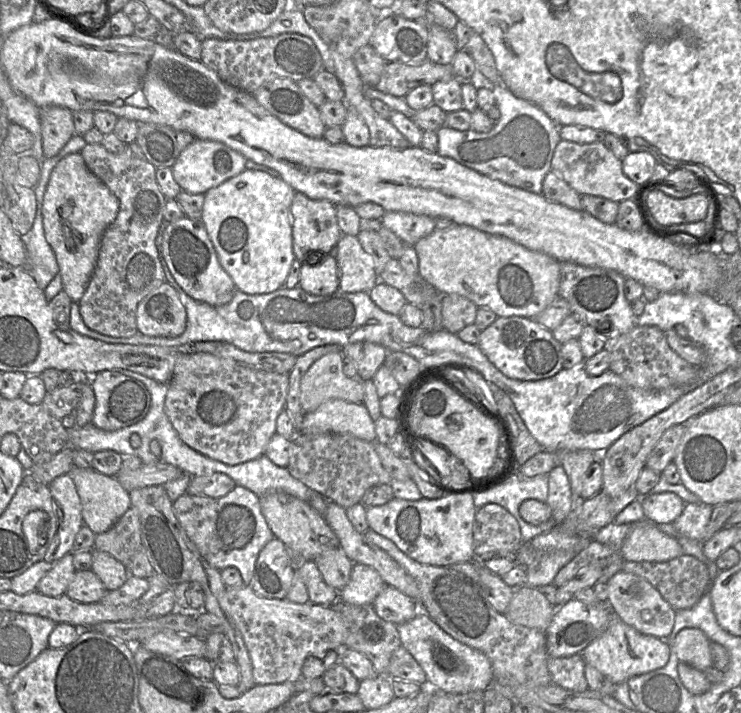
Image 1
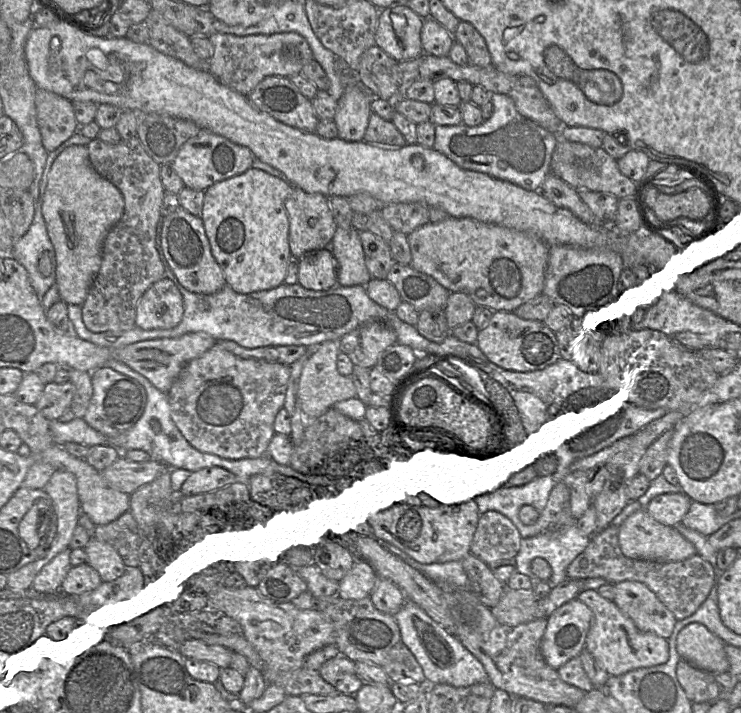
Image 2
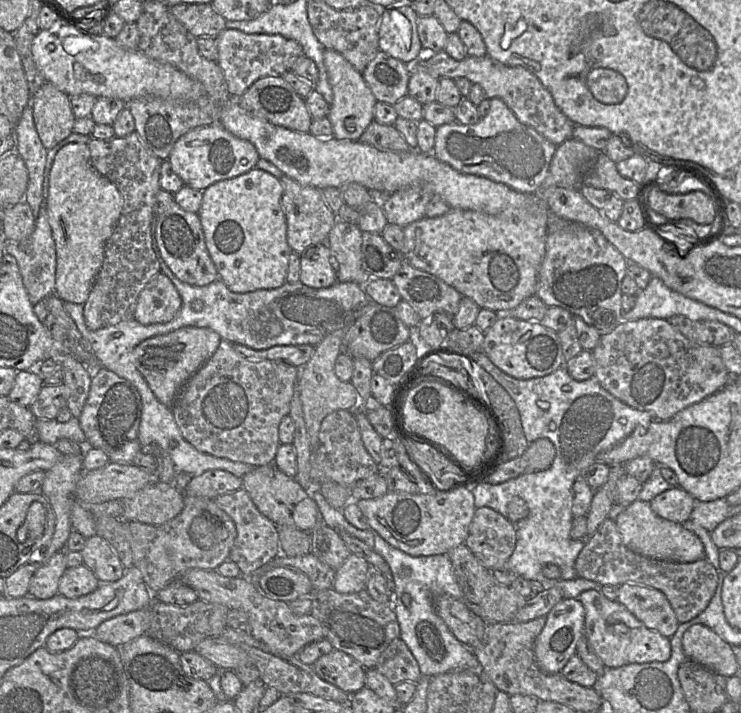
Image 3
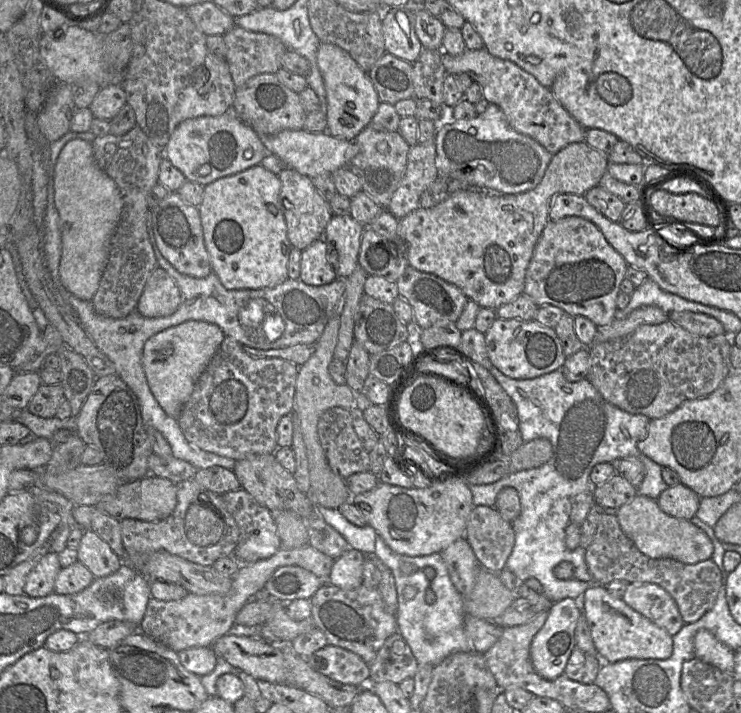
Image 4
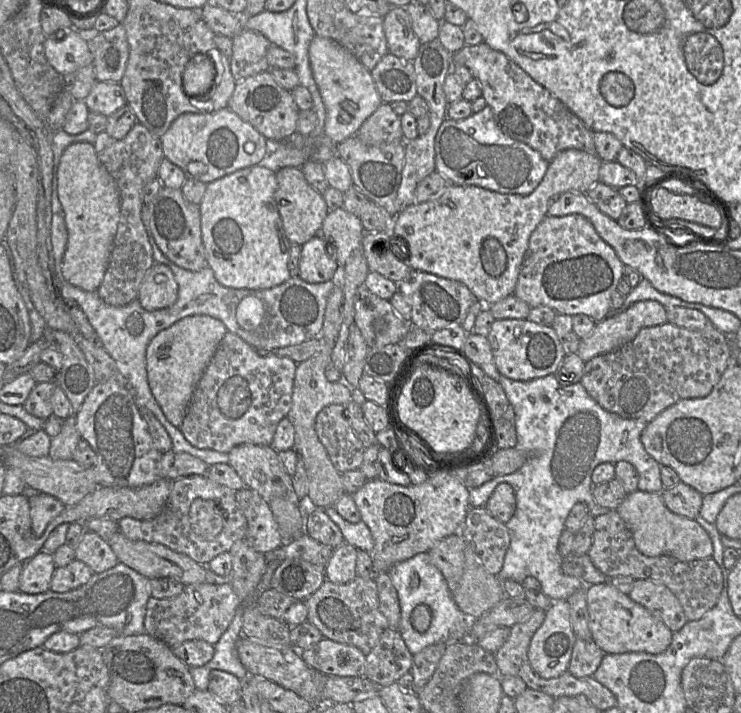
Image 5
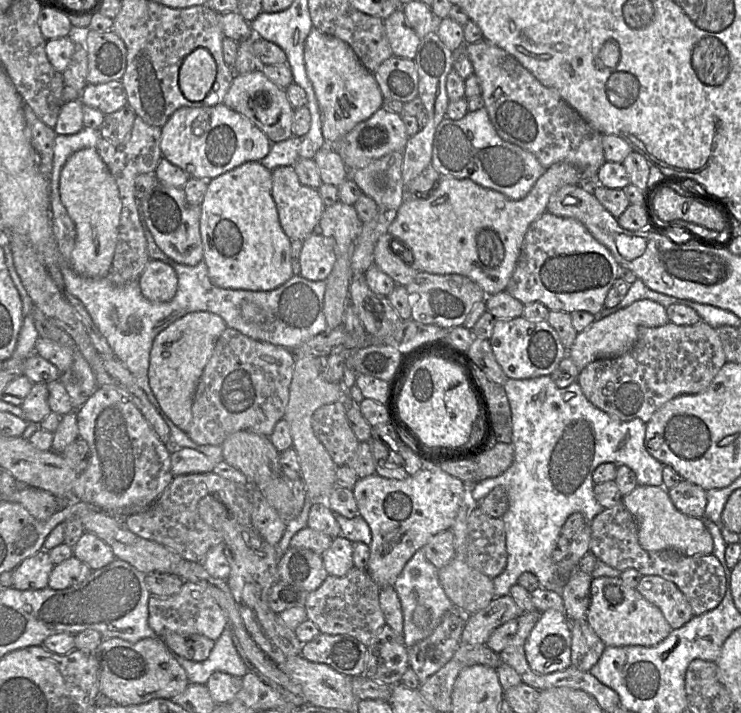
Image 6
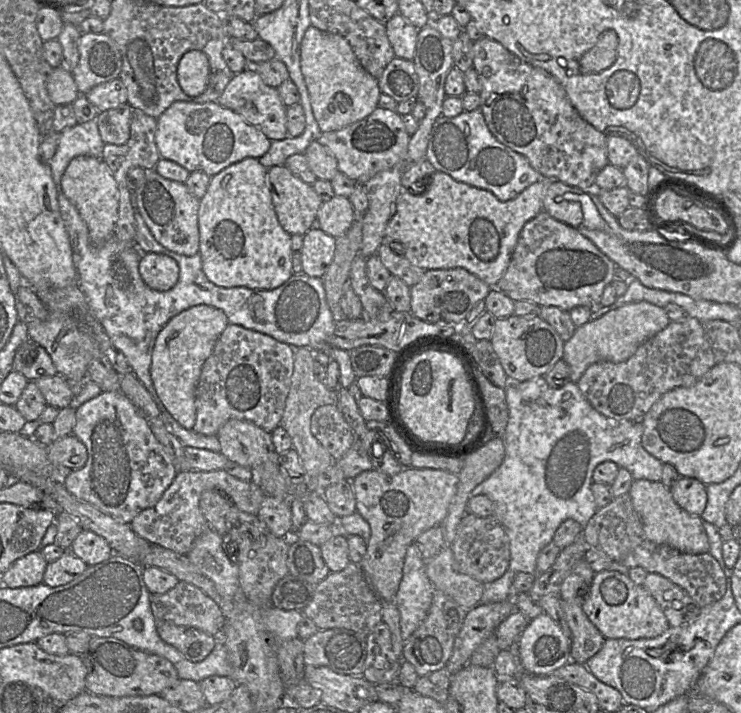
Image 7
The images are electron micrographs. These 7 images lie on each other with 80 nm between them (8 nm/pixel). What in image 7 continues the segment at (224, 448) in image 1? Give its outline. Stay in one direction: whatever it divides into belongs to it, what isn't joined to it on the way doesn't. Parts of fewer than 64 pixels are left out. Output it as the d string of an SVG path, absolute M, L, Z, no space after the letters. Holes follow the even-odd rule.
M228 324L203 364L195 391L196 421L192 430L213 436L218 434L228 420L238 419L252 422L271 433L280 425L284 413L294 369L294 351L289 344L279 342L269 335Z

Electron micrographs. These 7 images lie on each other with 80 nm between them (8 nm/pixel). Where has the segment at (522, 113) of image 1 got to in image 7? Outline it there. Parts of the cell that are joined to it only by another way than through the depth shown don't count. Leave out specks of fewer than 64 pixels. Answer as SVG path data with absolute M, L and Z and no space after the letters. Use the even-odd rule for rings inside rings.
M480 108L463 111L456 117L440 115L433 124L426 159L436 171L479 189L489 190L500 201L515 198L542 176L521 154L500 143L490 132Z

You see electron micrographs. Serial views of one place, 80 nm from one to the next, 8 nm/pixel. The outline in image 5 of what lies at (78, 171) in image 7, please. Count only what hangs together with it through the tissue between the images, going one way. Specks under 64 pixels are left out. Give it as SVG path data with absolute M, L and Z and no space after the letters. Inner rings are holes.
M76 142L63 152L57 169L57 191L68 233L61 263L64 279L84 291L98 290L107 270L120 219L118 186L99 161L93 144Z

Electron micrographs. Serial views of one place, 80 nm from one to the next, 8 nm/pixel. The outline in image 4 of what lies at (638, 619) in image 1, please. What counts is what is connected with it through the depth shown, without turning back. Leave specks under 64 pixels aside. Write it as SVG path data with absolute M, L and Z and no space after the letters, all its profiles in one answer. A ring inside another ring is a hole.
M629 583L621 599L671 636L685 624L673 597L654 583Z

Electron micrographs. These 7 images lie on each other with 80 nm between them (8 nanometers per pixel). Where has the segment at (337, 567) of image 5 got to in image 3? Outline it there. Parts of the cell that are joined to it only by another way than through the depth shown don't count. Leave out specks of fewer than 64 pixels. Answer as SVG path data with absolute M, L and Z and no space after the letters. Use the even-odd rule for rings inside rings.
M351 553L335 571L333 589L339 593L355 593L366 589L369 563L361 556Z

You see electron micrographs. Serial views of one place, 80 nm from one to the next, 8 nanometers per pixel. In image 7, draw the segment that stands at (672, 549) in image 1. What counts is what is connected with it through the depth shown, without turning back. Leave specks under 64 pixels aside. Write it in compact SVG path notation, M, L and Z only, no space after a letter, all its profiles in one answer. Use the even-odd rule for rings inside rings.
M646 479L634 480L628 494L633 507L638 513L646 538L659 545L667 545L686 554L703 554L709 552L709 541L703 527L703 520L683 510L674 501L670 489L659 482Z

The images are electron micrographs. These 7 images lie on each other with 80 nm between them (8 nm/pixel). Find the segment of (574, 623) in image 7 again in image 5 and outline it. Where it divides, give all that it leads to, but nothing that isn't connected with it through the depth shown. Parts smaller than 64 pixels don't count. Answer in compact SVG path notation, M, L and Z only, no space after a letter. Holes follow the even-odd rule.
M576 638L567 671L577 678L593 676L604 654L593 639Z

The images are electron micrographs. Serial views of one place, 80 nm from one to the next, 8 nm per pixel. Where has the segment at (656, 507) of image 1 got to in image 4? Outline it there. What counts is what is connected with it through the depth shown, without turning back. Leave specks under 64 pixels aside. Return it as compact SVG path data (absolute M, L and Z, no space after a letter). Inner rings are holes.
M678 483L662 491L657 498L659 508L667 515L690 520L696 515L701 497L689 487Z

